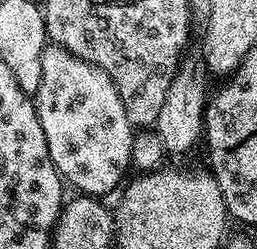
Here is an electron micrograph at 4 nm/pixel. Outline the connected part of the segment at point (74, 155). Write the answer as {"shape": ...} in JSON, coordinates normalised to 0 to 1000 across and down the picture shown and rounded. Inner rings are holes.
{"shape":[[[187,173],[160,261],[160,333],[132,402],[210,671],[315,779],[401,783],[432,759],[463,763],[518,659],[521,506],[490,478],[459,349],[444,349],[412,285],[335,253],[237,181]]]}

